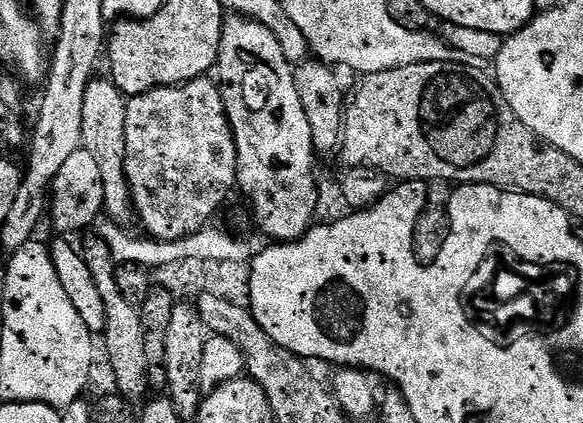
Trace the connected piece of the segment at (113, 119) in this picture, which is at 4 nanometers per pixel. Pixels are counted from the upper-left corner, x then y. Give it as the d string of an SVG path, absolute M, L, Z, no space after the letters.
M93 78L86 89L82 105L82 141L83 150L98 161L102 172L102 191L104 193L104 211L107 218L117 225L128 225L133 222L132 191L128 188L128 177L124 162L126 161L126 109L128 99L114 86L111 78Z

